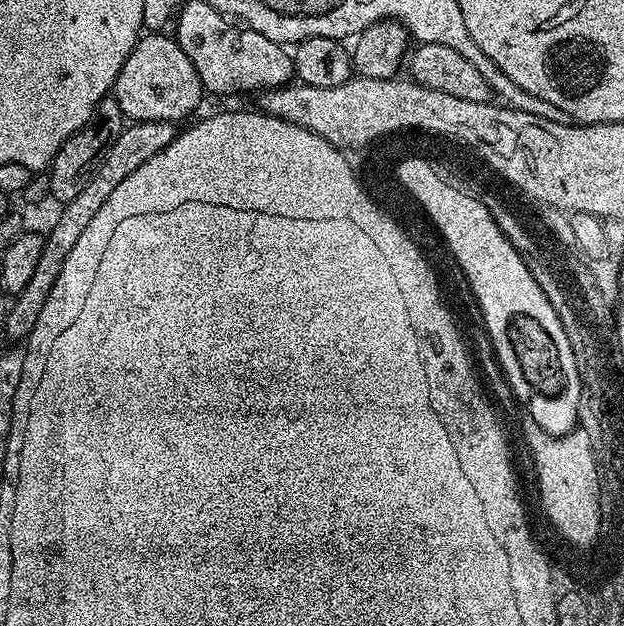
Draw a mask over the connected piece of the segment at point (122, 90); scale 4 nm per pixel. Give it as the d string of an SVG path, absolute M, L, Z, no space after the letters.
M147 32L129 52L129 60L121 64L121 72L113 87L113 97L121 104L124 119L131 122L174 122L190 119L205 99L205 91L197 76L197 68L185 56L174 37L163 32Z

